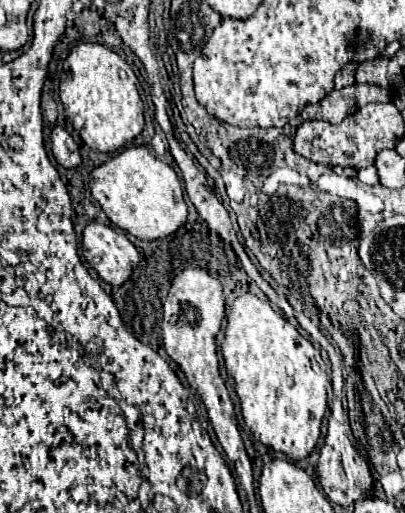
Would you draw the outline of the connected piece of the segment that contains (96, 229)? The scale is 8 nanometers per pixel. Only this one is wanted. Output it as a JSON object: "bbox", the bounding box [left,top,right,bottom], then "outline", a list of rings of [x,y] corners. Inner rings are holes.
{"bbox":[82,221,140,285],"outline":[[[98,221],[88,223],[82,233],[82,255],[110,285],[122,285],[140,261],[136,247],[124,233]]]}

